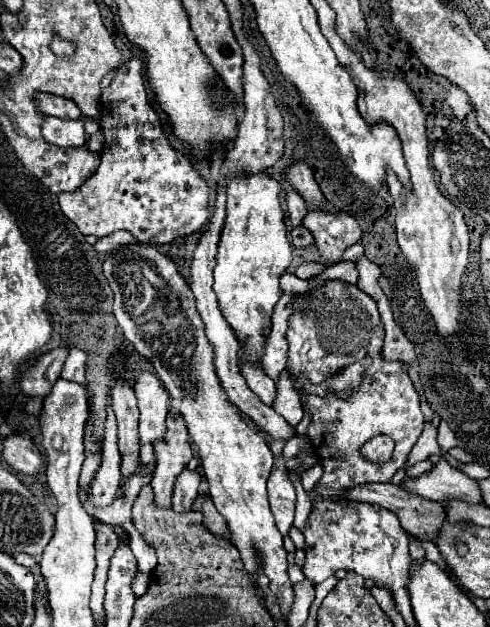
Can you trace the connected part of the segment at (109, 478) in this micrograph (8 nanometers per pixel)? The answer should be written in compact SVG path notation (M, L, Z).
M107 395L107 421L103 437L103 463L93 479L89 501L95 507L105 507L113 503L121 485L121 455L117 449L117 421L111 409L111 395Z

